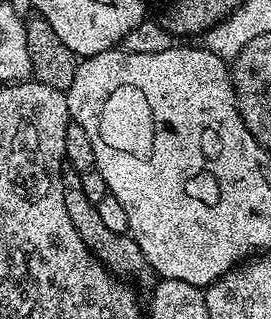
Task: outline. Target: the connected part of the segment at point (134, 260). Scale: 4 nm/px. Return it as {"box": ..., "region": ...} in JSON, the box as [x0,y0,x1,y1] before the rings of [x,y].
{"box":[61,166,155,289],"region":[[[68,166],[62,167],[61,181],[63,182],[63,206],[67,206],[67,215],[71,217],[71,226],[75,226],[79,238],[83,238],[83,246],[87,246],[87,250],[91,250],[95,259],[114,276],[126,282],[132,282],[138,289],[152,289],[155,284],[155,273],[153,267],[147,262],[143,250],[139,250],[139,246],[133,241],[132,236],[115,234],[111,230],[107,230],[107,226],[99,219],[97,205],[87,202],[81,173]]]}

